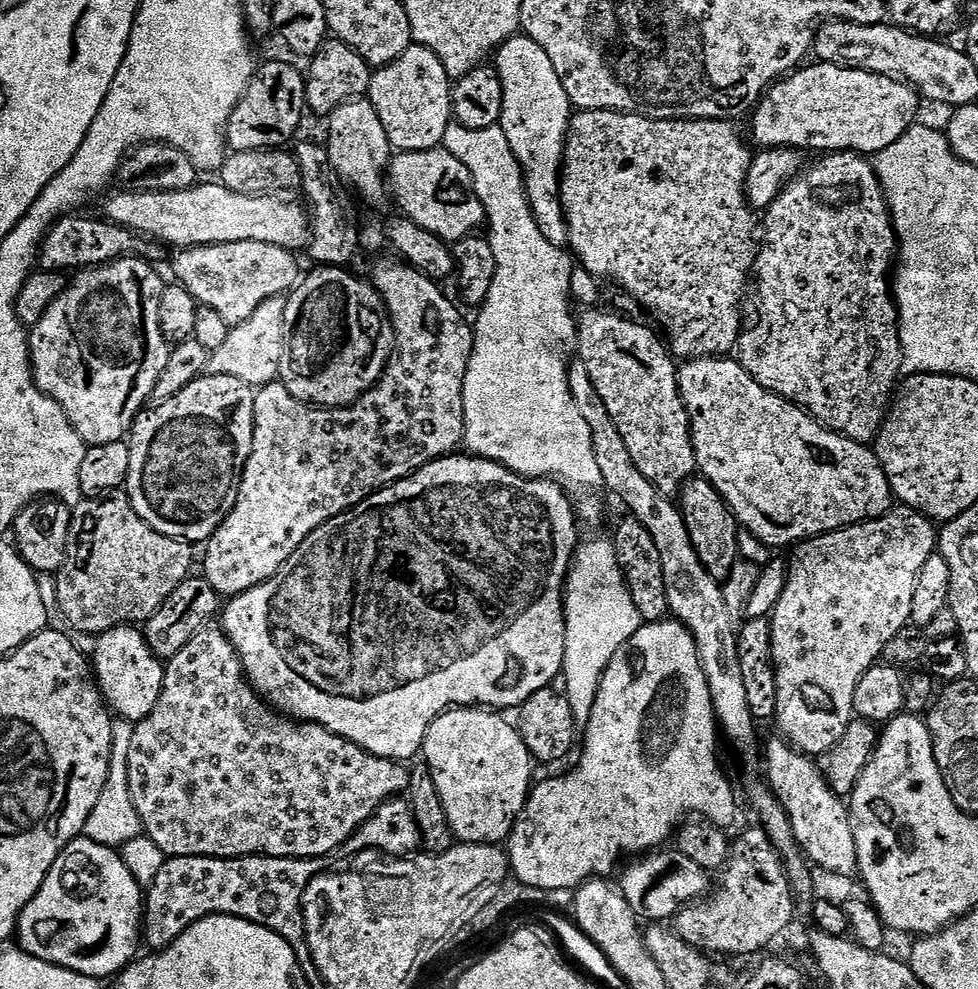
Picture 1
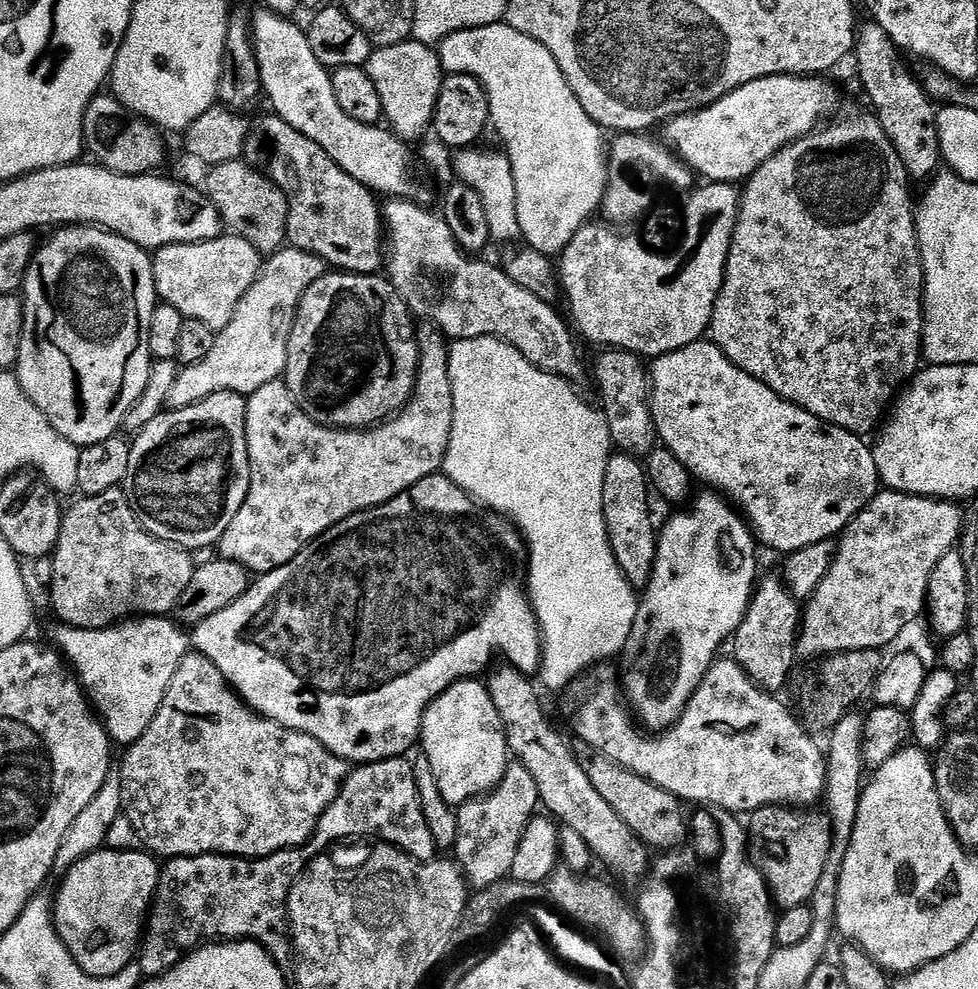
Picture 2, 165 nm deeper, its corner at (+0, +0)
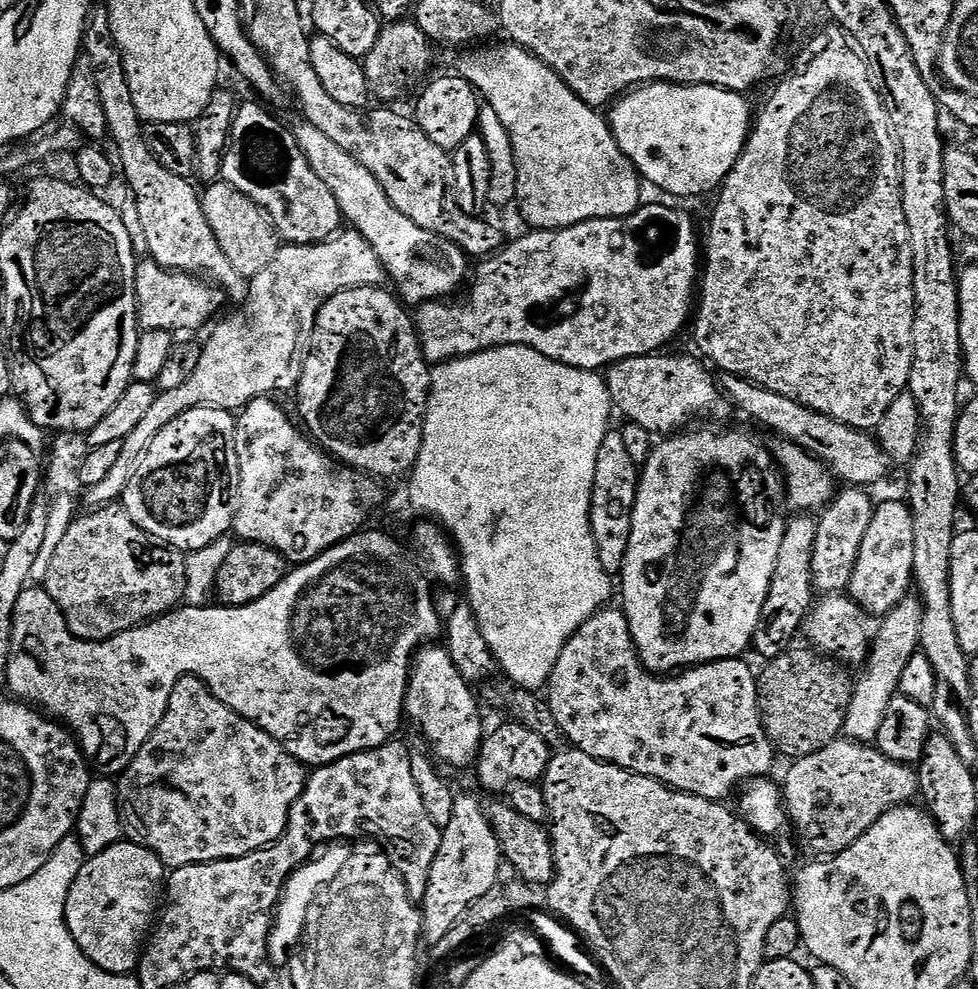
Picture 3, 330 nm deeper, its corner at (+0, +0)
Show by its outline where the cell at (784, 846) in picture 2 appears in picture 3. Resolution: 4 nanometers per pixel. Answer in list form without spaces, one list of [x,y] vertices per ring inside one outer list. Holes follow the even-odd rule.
[[[839,738],[795,763],[782,779],[782,795],[797,838],[820,858],[846,851],[882,814],[915,801],[912,799],[920,792],[920,778],[913,765],[899,764],[879,748],[858,740]]]

